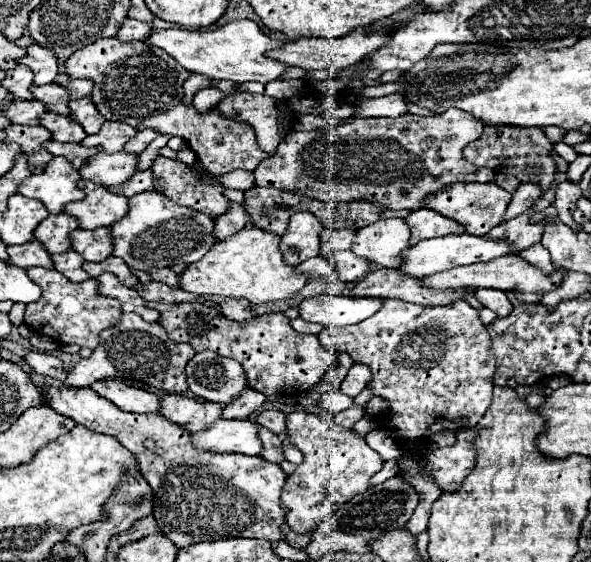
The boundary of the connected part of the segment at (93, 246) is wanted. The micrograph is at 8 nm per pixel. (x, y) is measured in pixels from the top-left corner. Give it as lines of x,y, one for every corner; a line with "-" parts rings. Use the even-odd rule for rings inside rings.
77,228
71,232
73,250
77,250
89,262
103,262
111,256
111,230
109,228
95,228
83,230

